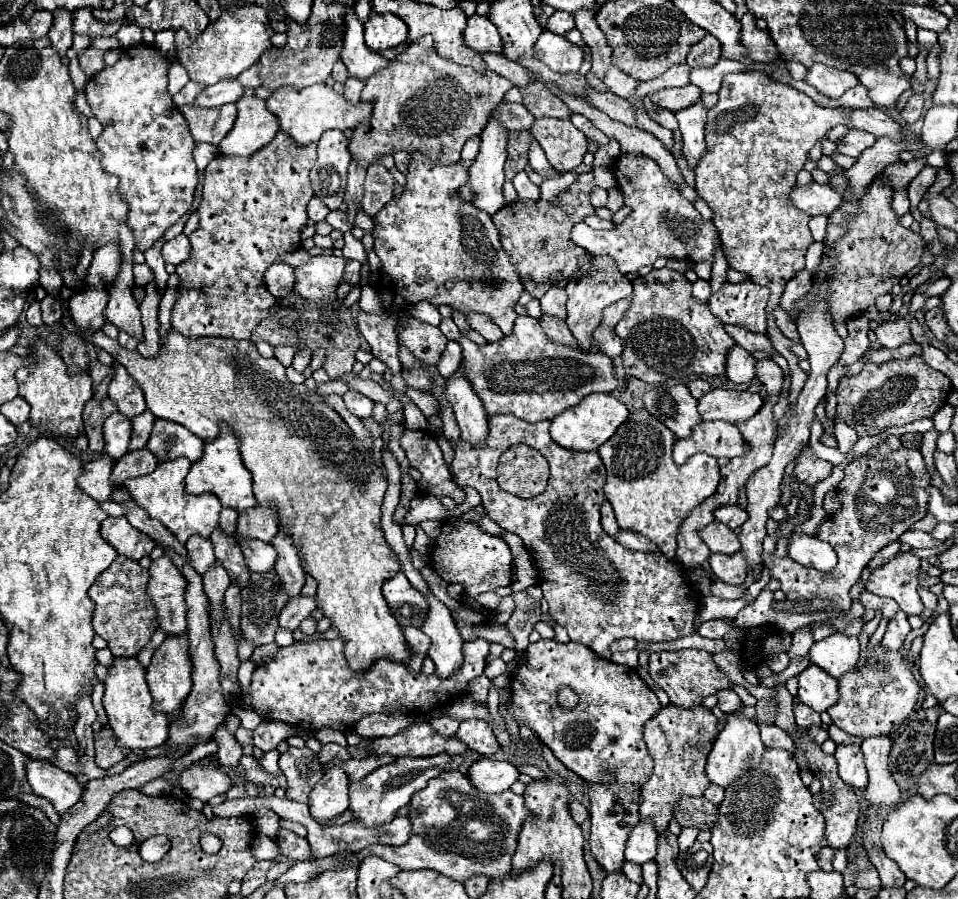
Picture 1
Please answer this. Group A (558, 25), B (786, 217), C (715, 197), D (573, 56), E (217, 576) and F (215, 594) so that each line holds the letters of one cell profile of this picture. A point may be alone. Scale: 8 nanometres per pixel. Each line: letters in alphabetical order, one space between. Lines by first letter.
A
B C
D
E F

